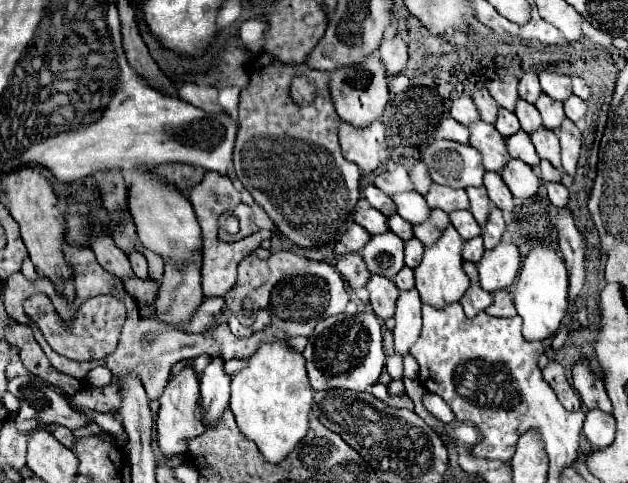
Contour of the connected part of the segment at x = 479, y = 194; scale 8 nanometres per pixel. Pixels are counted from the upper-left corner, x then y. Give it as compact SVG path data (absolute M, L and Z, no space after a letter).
M468 187L466 193L470 197L470 213L474 215L476 223L480 227L484 227L484 223L488 219L488 213L490 213L490 207L492 207L486 189L484 187Z

